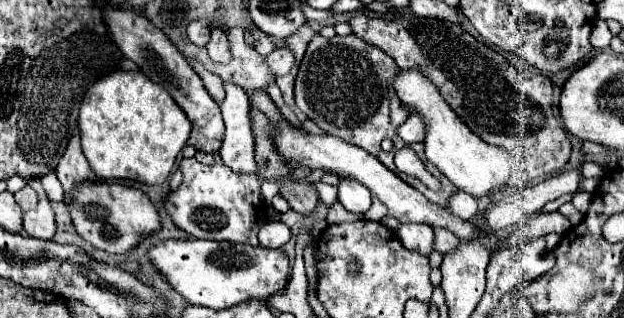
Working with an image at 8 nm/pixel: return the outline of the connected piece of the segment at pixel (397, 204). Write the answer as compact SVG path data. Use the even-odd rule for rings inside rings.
M261 89L249 91L247 95L249 95L251 105L257 107L257 109L261 109L269 117L269 121L279 127L281 133L279 133L279 137L275 137L275 147L289 161L289 165L293 169L297 169L297 167L311 167L313 171L321 169L321 171L333 173L333 175L337 175L341 179L355 179L355 181L363 183L371 191L373 205L365 213L365 219L369 219L369 221L381 221L385 215L391 215L391 217L399 219L401 223L425 223L425 225L431 225L431 227L441 227L441 229L453 231L461 241L475 241L477 239L479 245L485 245L485 249L489 253L495 253L495 251L501 249L501 245L503 245L501 237L497 237L491 231L483 231L479 225L475 225L469 219L459 219L459 217L451 215L441 205L425 201L421 193L417 193L413 187L405 185L405 181L401 181L393 171L389 171L379 159L375 159L373 155L369 155L365 149L361 149L357 145L351 145L351 143L345 143L345 139L341 139L341 137L311 135L311 133L305 133L305 131L299 131L299 129L291 127L283 119L283 115L279 113L279 109L271 101L271 97L265 91L261 91Z

